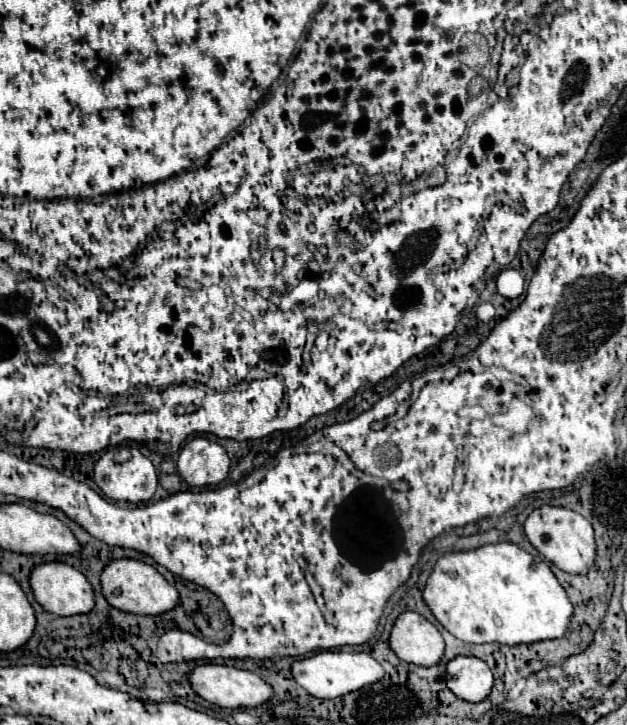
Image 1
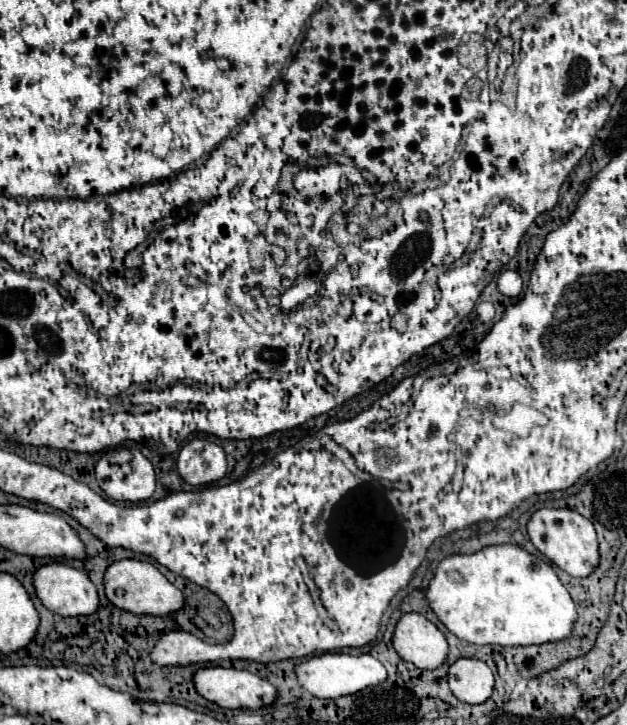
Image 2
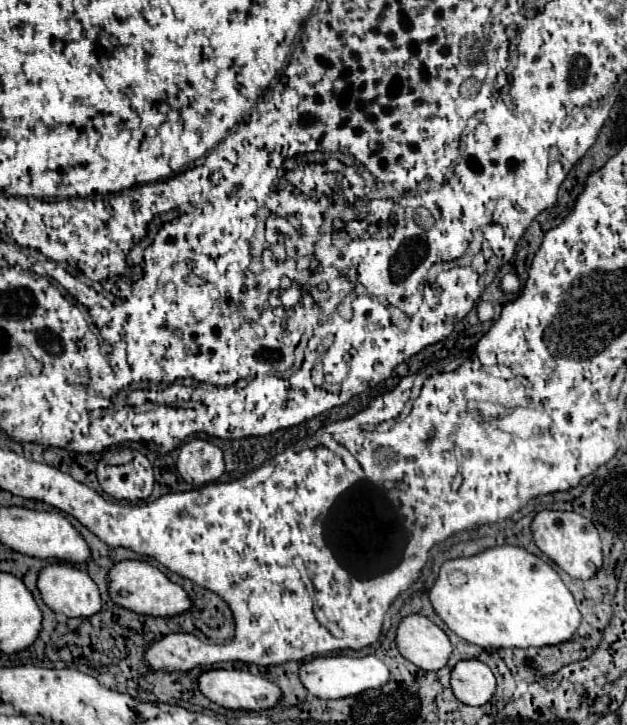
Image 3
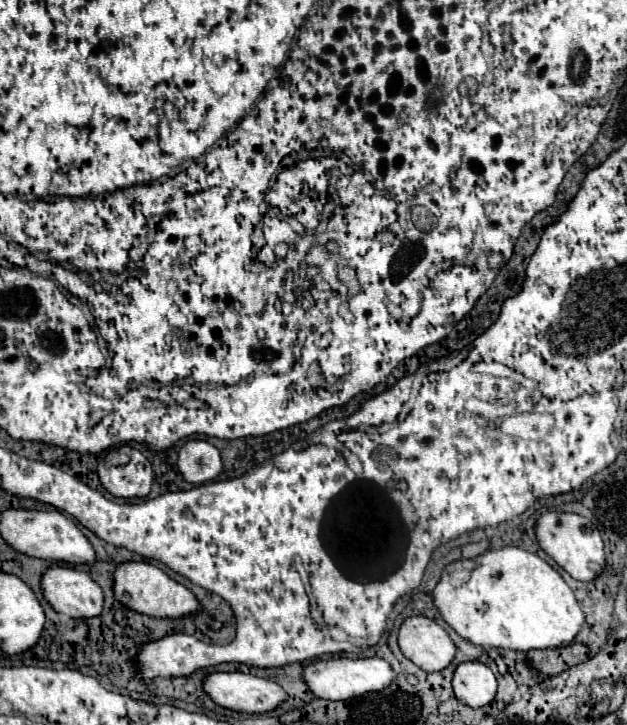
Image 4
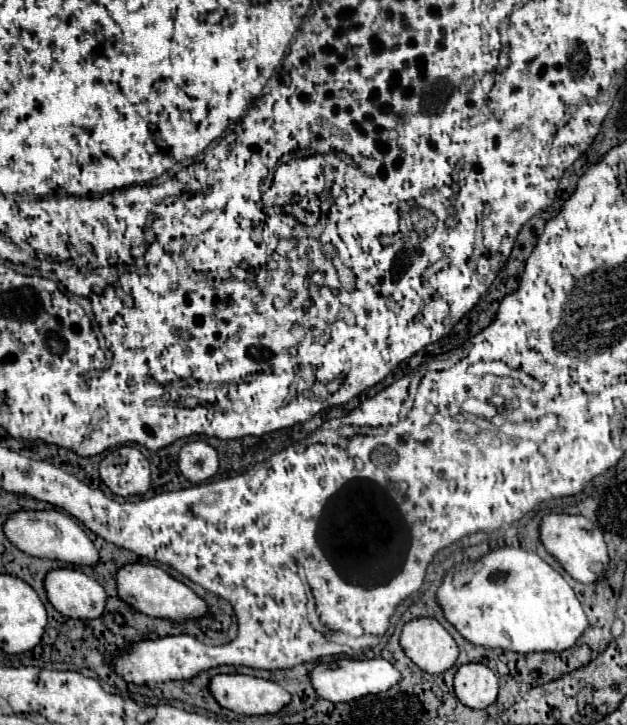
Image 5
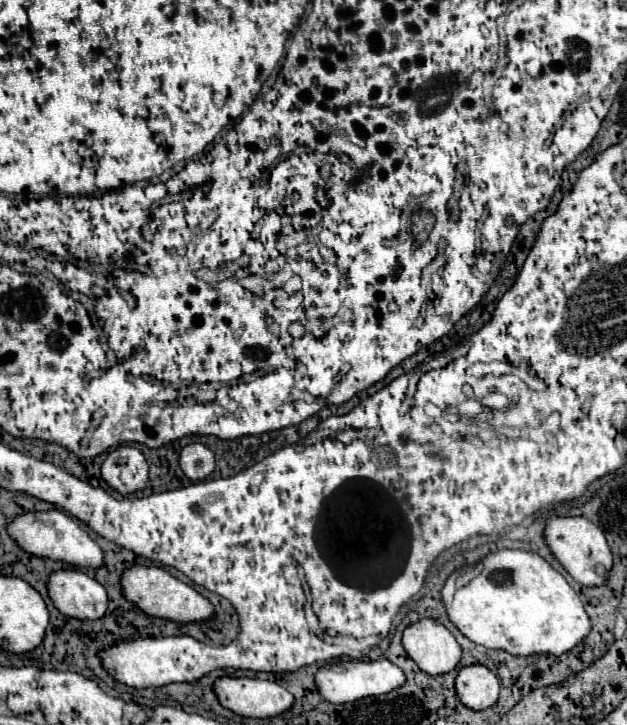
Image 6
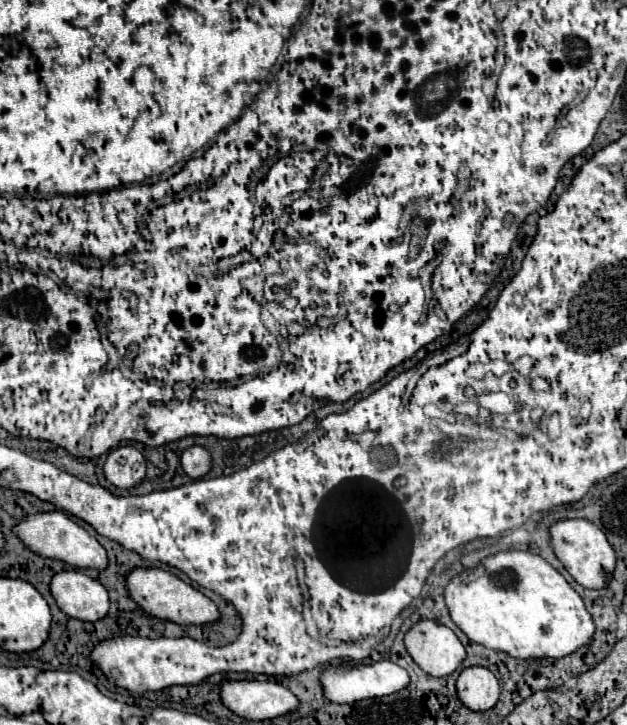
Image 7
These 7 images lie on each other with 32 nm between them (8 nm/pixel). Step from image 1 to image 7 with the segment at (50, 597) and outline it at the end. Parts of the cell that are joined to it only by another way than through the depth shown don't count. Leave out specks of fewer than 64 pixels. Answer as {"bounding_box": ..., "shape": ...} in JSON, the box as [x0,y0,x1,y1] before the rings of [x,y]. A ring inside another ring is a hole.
{"bounding_box":[50,570,108,622],"shape":[[[62,570],[52,576],[50,594],[58,608],[78,620],[94,622],[108,612],[108,590],[94,578],[78,570]]]}

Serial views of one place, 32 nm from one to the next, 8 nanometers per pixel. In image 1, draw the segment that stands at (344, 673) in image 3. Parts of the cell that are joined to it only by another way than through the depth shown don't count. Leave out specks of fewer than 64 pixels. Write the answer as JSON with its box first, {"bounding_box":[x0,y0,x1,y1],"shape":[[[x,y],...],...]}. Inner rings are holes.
{"bounding_box":[292,650,384,698],"shape":[[[322,650],[312,656],[292,662],[292,676],[308,694],[316,698],[338,698],[342,694],[360,690],[372,682],[378,682],[384,676],[382,666],[364,652],[342,652],[342,650]]]}

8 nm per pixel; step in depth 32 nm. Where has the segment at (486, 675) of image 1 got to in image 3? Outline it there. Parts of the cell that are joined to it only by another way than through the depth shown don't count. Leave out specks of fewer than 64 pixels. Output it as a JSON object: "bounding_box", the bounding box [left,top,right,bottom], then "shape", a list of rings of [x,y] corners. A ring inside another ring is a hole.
{"bounding_box":[450,660,496,706],"shape":[[[460,660],[450,674],[450,686],[454,696],[470,706],[486,704],[494,690],[496,680],[492,670],[480,660]]]}

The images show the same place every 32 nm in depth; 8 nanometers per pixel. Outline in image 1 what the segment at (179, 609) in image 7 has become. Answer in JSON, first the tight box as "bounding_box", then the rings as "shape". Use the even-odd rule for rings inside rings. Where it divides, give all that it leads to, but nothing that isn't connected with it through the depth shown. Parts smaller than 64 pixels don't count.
{"bounding_box":[100,560,178,614],"shape":[[[114,560],[110,562],[100,576],[100,586],[106,602],[122,612],[130,614],[162,614],[178,604],[178,592],[170,586],[164,576],[150,564],[140,560]]]}

